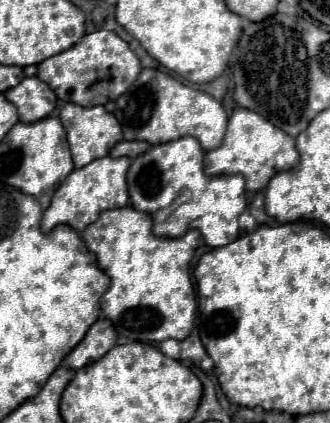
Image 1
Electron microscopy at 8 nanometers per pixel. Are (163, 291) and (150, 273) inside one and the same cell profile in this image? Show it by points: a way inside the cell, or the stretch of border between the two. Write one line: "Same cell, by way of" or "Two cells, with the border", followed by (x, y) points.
Same cell, by way of (162, 279)

